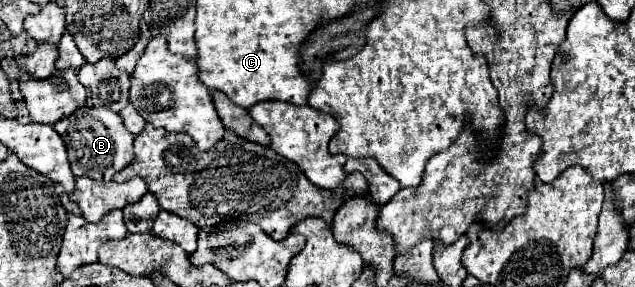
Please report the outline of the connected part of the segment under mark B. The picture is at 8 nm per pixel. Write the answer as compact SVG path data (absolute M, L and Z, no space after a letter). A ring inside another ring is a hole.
M82 107L80 111L74 111L68 119L56 123L54 129L64 139L74 177L110 181L114 173L122 171L134 161L134 151L132 151L134 135L124 127L122 117L110 109Z

